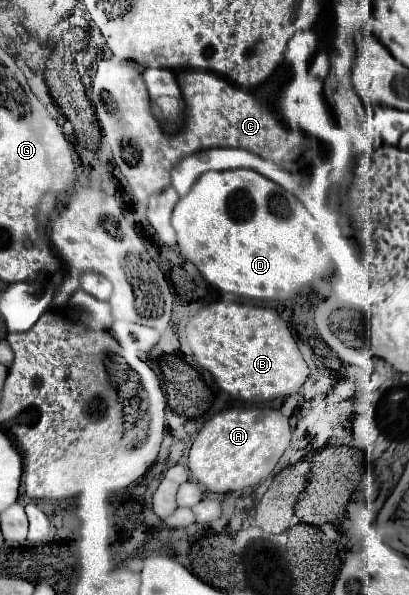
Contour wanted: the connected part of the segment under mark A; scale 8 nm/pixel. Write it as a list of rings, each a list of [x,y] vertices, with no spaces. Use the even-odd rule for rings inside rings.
[[[230,406],[214,414],[202,430],[196,434],[188,454],[188,470],[192,478],[208,492],[236,492],[250,486],[258,486],[264,480],[290,446],[288,418],[274,408],[256,406]]]

